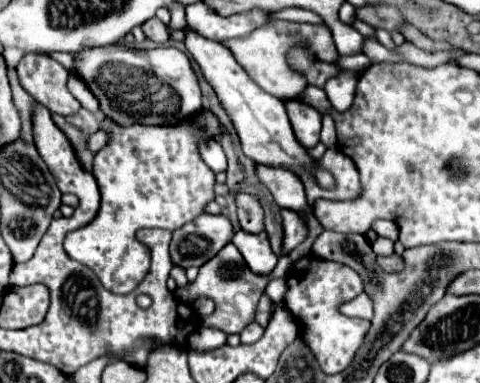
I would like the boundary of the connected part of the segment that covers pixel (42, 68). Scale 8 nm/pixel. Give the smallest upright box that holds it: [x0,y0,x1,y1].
[16,53,80,117]

